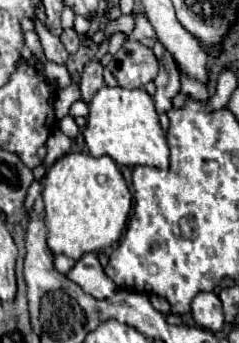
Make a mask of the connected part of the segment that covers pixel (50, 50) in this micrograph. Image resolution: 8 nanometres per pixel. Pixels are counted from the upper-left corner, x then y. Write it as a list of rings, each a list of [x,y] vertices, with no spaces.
[[[33,17],[33,25],[35,25],[35,31],[37,31],[39,39],[41,39],[43,49],[45,49],[45,57],[49,61],[55,61],[55,63],[65,63],[67,57],[69,57],[69,53],[65,51],[61,39],[57,35],[49,33],[49,29],[45,27],[45,23],[39,21],[39,19],[35,19],[35,17]]]

